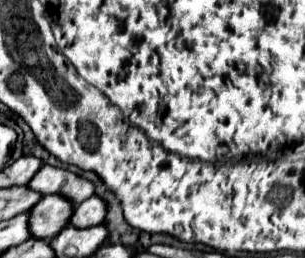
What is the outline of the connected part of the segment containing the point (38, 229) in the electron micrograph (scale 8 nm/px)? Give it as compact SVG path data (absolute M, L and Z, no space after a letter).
M43 197L37 205L33 205L33 211L29 211L29 233L33 233L35 239L51 241L63 227L67 227L69 217L73 213L73 205L59 197Z

